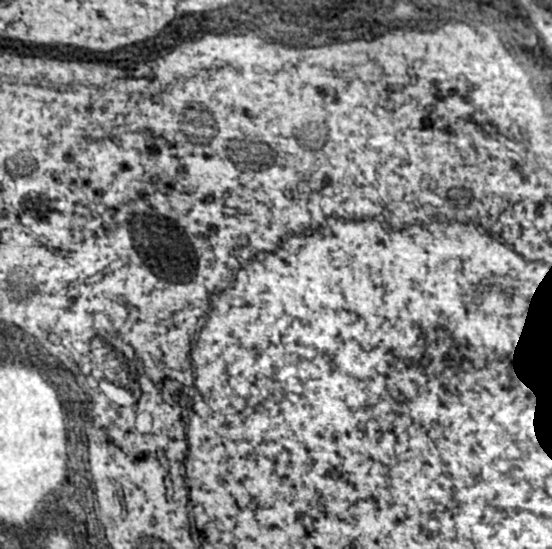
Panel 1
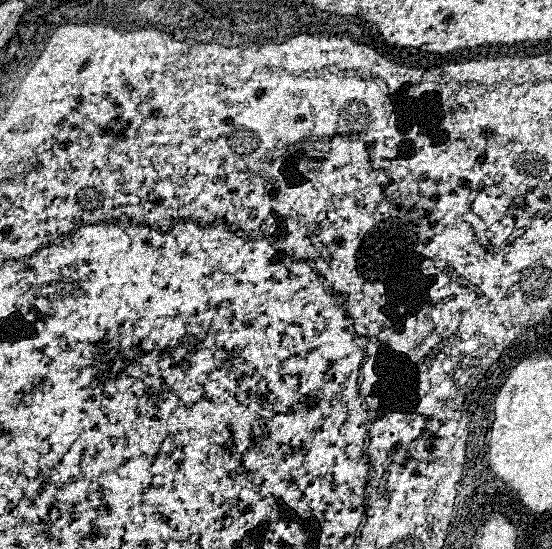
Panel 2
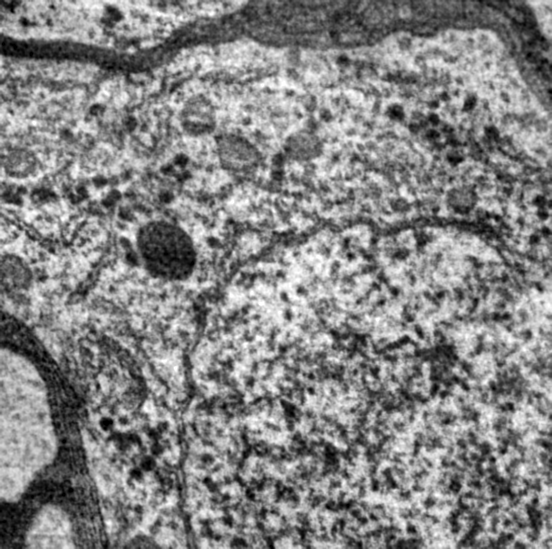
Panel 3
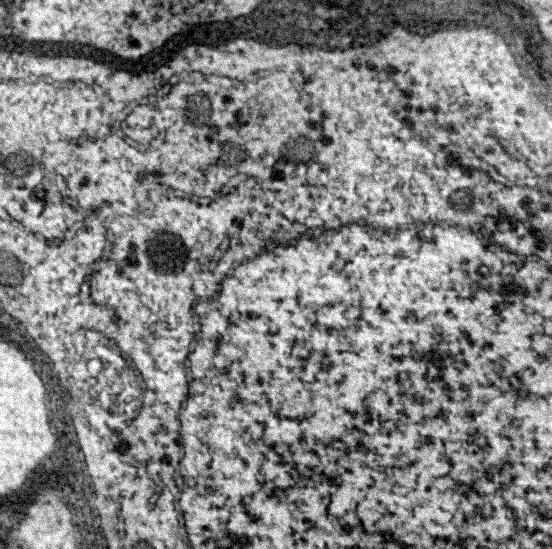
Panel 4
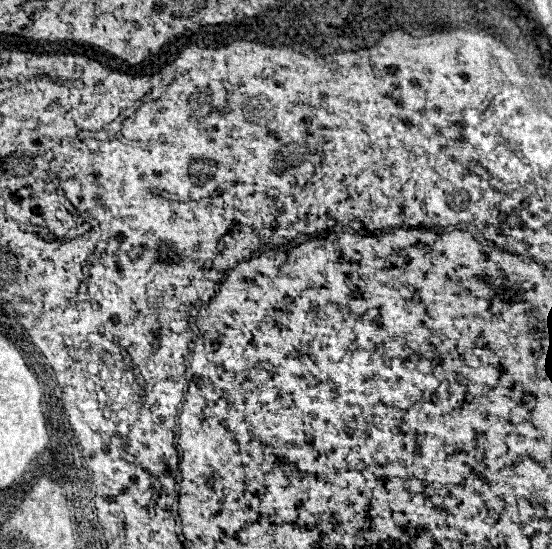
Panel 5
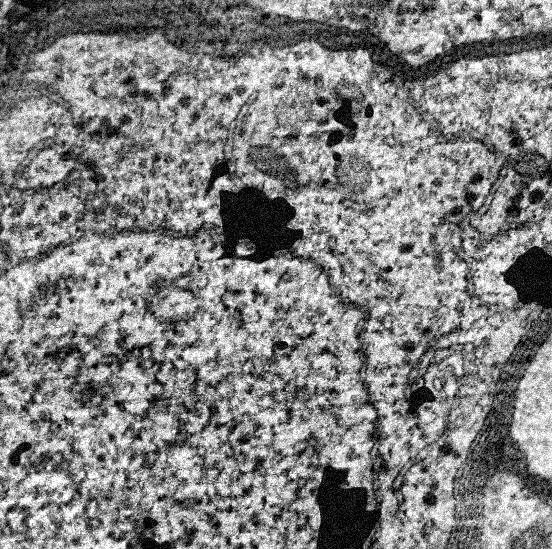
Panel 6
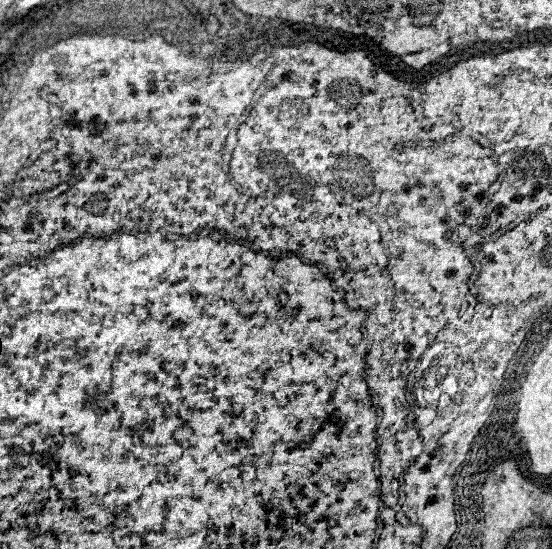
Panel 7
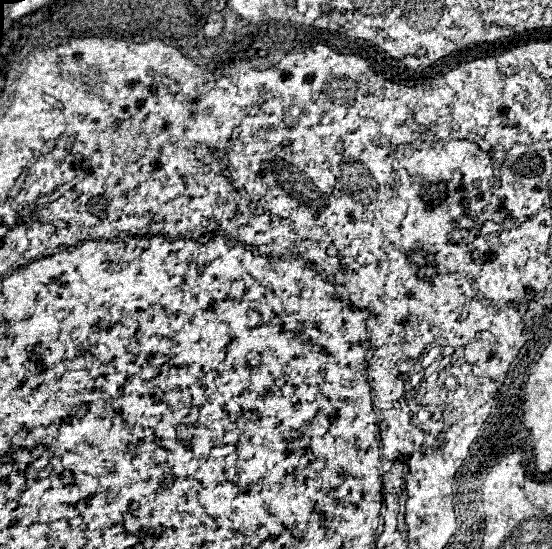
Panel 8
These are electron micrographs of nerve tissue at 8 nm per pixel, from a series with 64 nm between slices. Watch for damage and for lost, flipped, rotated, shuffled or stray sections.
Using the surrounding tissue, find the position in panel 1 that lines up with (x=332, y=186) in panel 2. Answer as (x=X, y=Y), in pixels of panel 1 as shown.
(x=219, y=186)

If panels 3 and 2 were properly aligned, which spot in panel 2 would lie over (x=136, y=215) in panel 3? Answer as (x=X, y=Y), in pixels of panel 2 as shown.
(x=415, y=215)

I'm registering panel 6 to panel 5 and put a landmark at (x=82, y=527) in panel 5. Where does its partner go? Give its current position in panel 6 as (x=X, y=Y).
(x=469, y=527)

